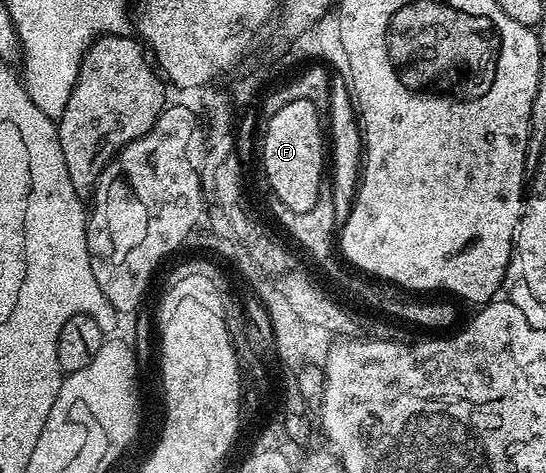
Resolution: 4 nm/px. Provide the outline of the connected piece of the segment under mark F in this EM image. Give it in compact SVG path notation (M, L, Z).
M292 101L265 120L266 132L262 135L262 167L266 170L266 179L270 182L272 195L279 198L288 209L298 213L307 212L318 201L320 181L324 177L324 168L328 163L328 147L324 142L324 119L318 114L312 101Z

